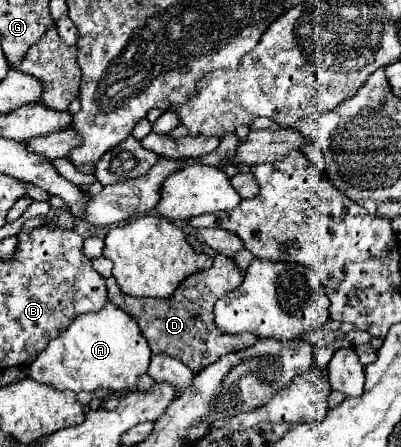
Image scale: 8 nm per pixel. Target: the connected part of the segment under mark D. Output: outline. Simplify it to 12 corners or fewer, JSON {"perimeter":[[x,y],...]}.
{"perimeter":[[223,254],[173,298],[127,296],[109,300],[133,316],[153,354],[193,372],[255,336],[219,332],[215,302],[243,272]]}

